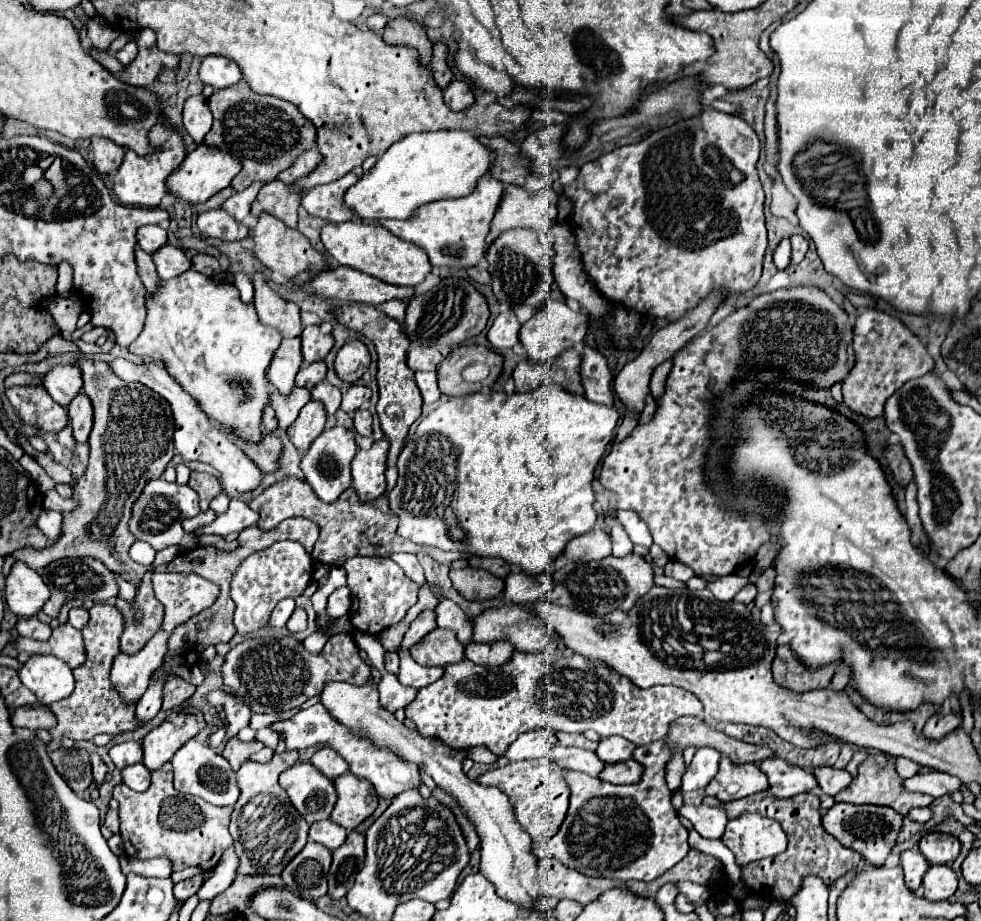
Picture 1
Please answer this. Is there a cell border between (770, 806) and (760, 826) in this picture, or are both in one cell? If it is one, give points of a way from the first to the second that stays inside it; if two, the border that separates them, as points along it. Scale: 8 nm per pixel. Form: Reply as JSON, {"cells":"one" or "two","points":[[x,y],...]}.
{"cells":"two","points":[[734,819],[744,815],[744,813],[765,815],[770,819],[778,821],[787,836]]}

